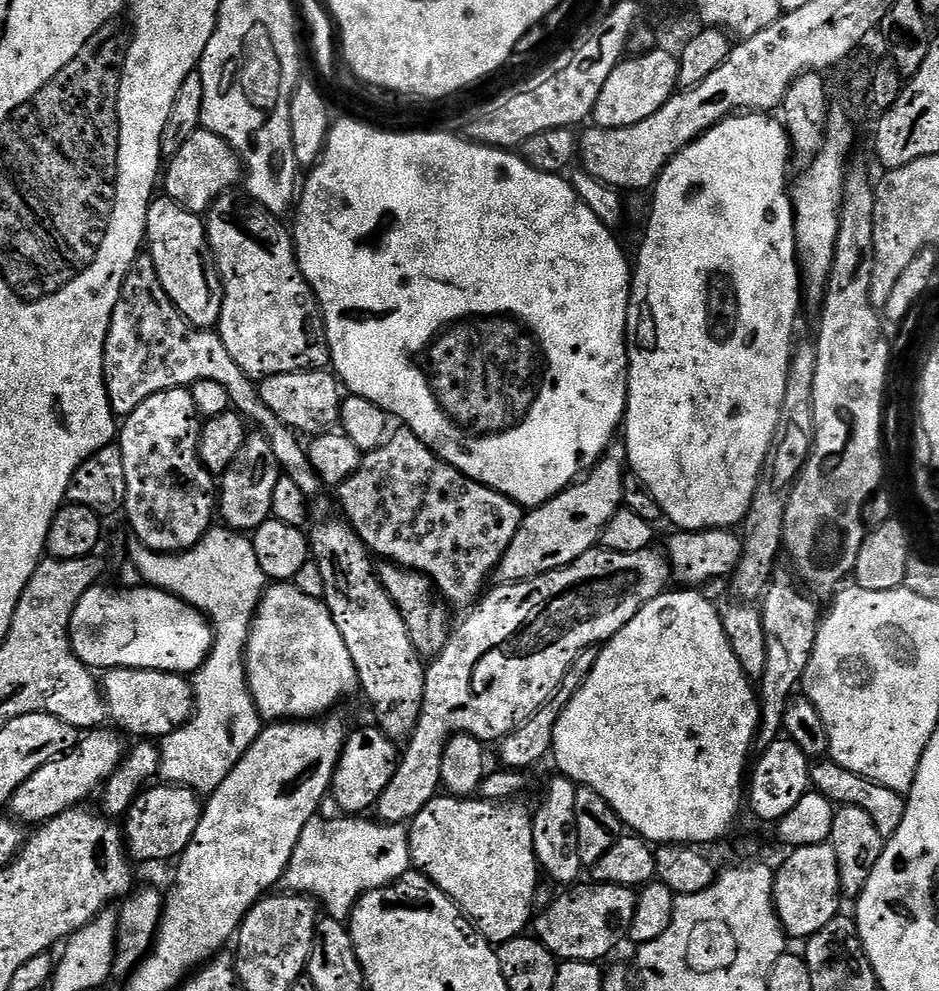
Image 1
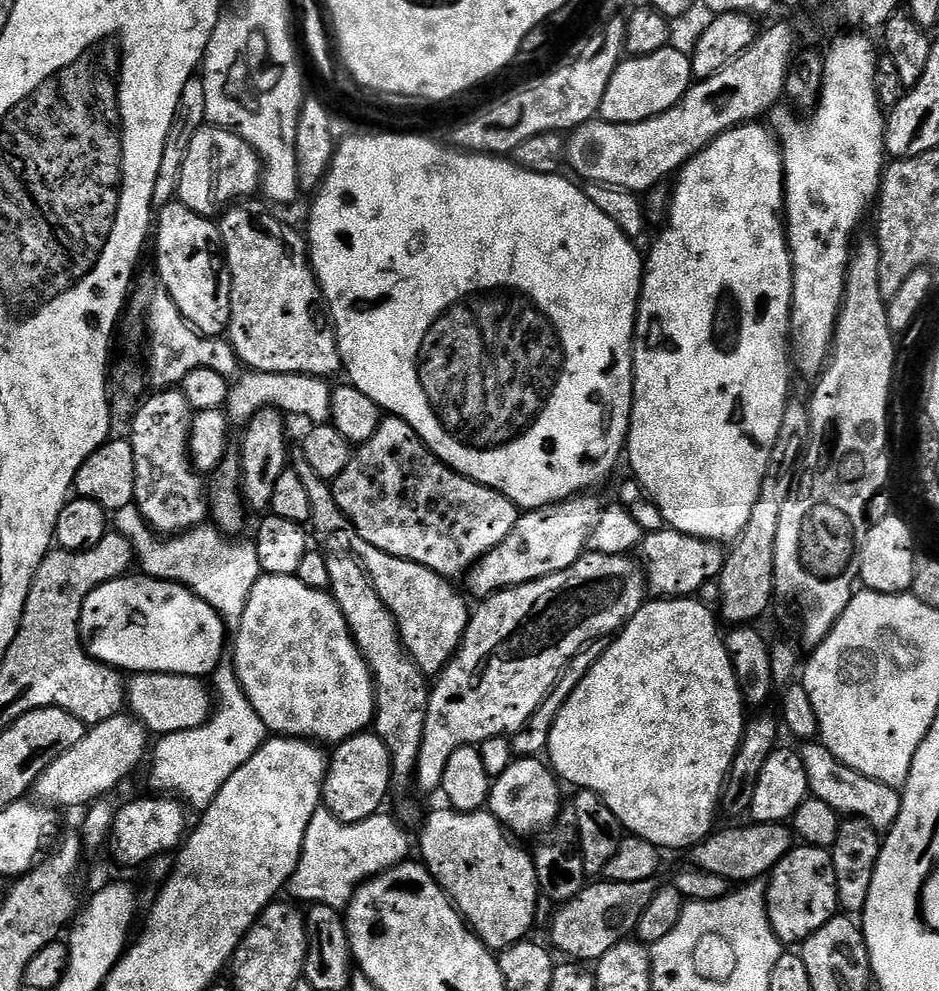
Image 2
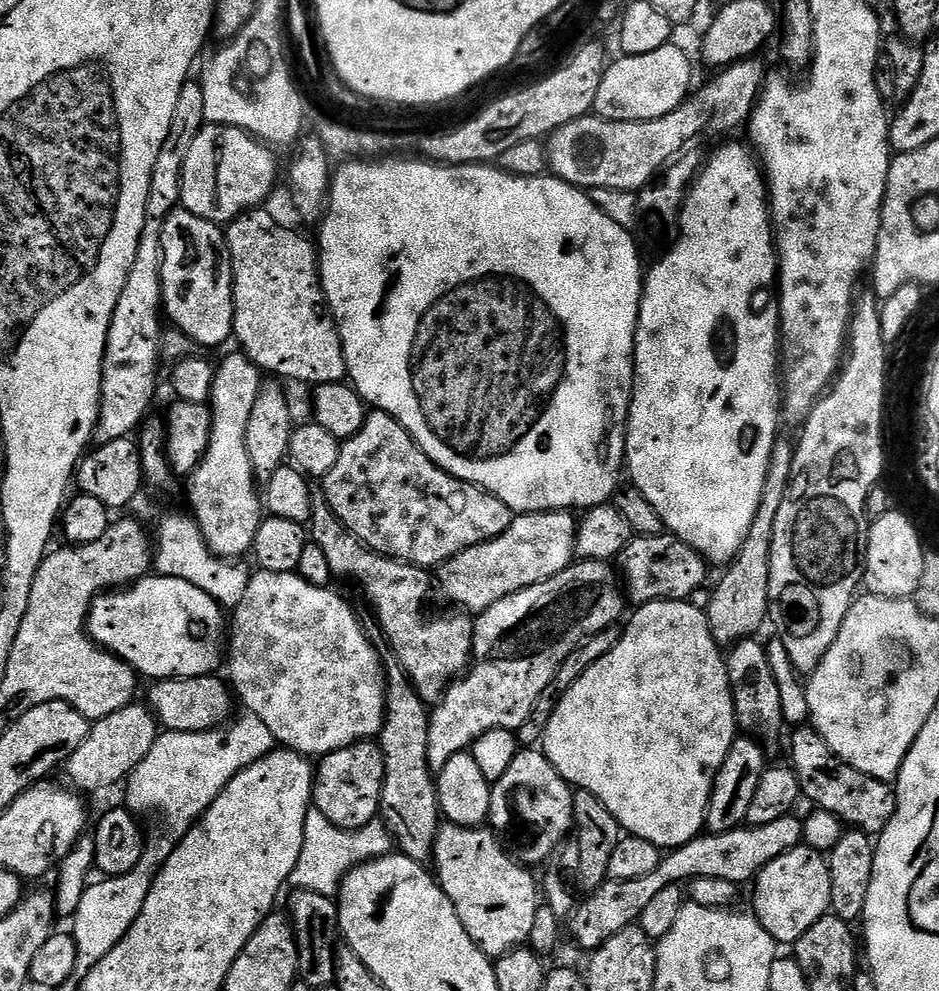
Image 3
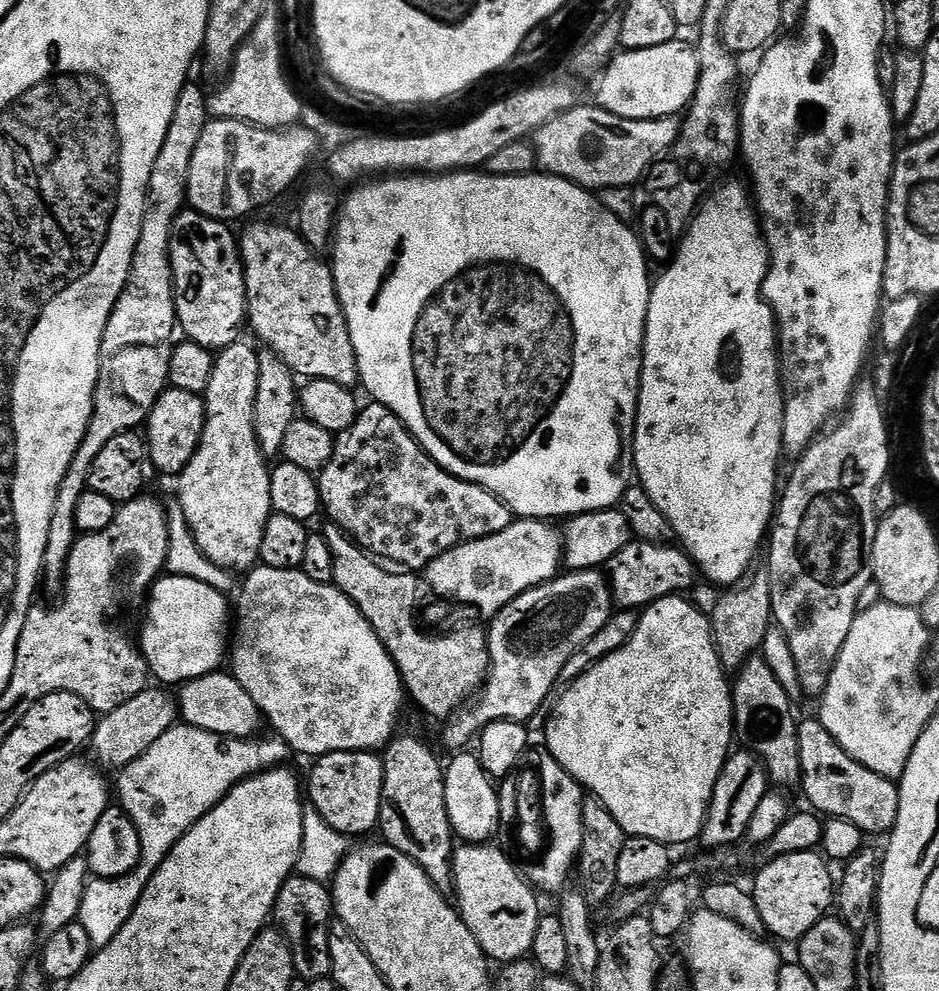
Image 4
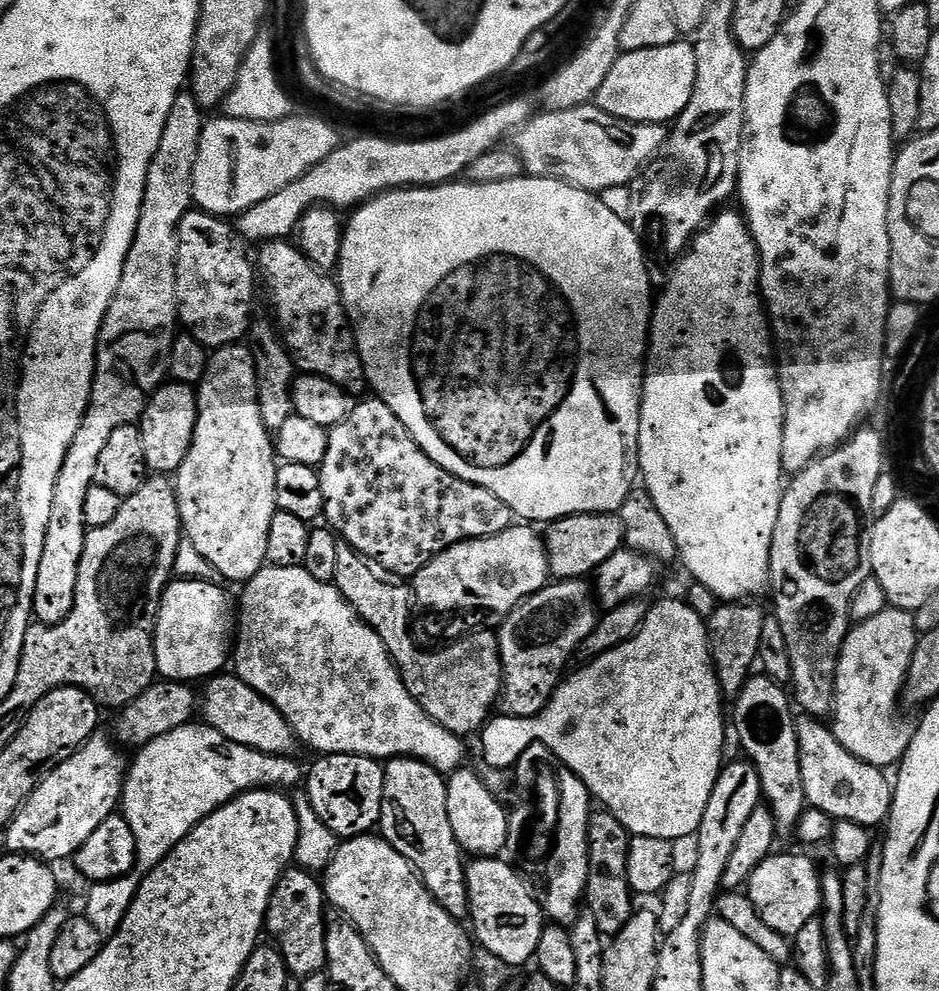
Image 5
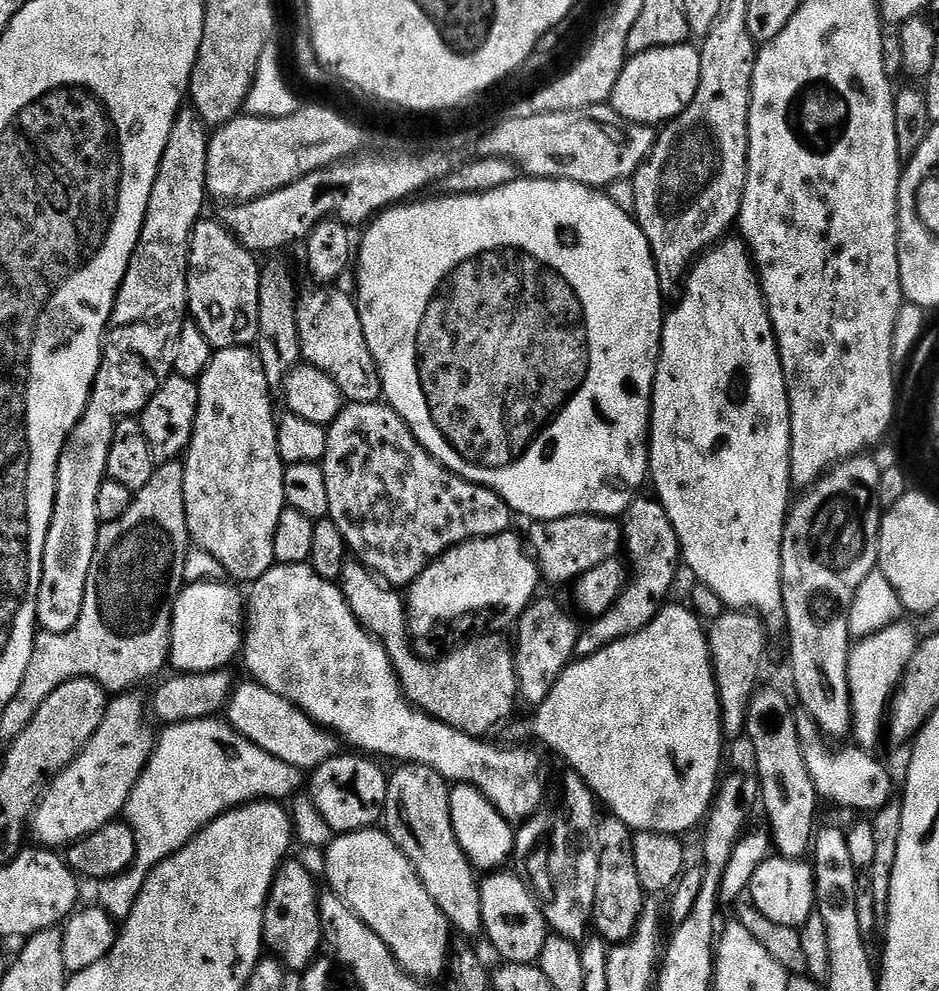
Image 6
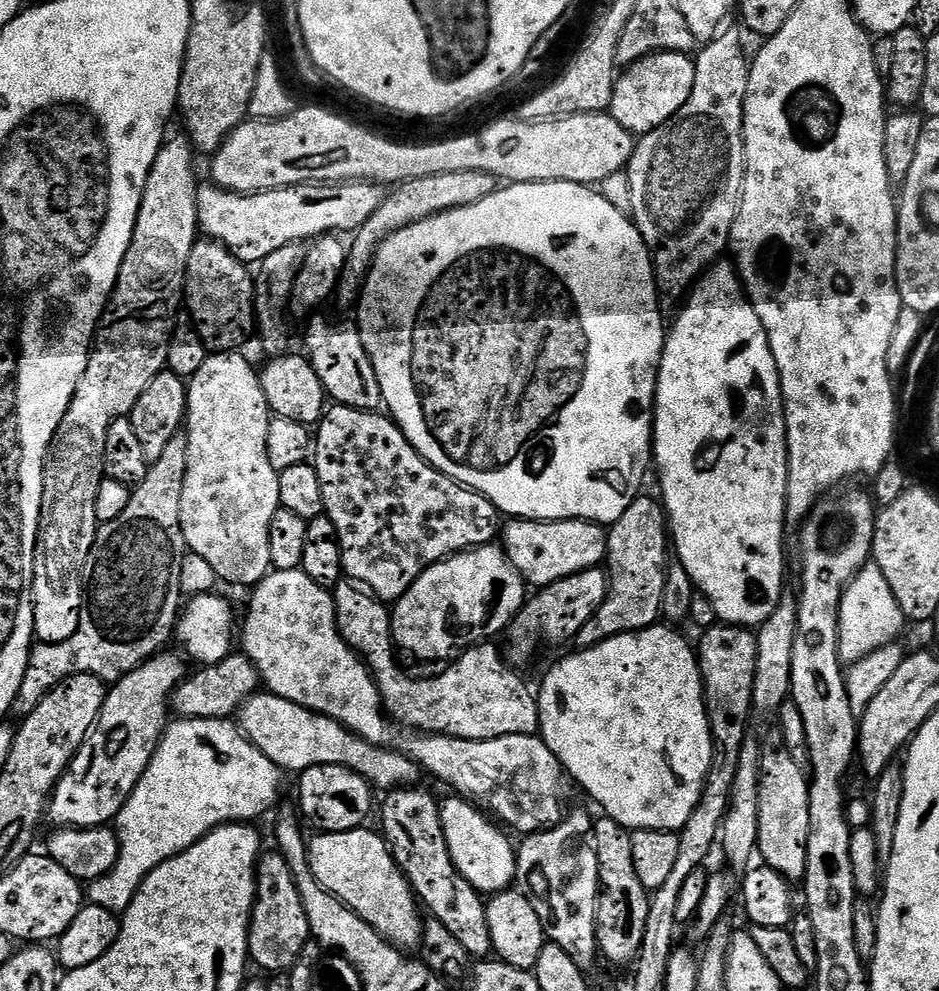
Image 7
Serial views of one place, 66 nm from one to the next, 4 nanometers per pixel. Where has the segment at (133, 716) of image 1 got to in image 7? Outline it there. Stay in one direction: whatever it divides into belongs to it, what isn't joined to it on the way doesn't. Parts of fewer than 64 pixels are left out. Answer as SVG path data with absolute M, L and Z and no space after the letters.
M269 690L257 691L242 705L238 713L238 727L253 746L262 750L262 754L266 754L266 758L285 773L299 774L314 766L342 766L357 772L376 790L395 790L421 783L420 765L404 753L366 742L338 722L306 710Z

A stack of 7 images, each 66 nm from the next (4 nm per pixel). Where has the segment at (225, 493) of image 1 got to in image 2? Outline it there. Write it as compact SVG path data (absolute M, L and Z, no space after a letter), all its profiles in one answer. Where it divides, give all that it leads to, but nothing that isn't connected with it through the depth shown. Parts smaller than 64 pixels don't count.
M260 408L253 414L248 423L243 425L244 437L240 440L240 494L244 497L244 503L249 509L263 513L271 509L274 496L274 485L278 478L290 464L290 447L288 448L288 436L284 433L285 413L279 408Z

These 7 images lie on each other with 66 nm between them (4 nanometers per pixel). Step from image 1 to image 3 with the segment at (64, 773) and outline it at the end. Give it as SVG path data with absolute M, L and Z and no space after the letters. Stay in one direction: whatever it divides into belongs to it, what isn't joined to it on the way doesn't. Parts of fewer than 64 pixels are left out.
M133 702L95 721L88 729L86 742L82 742L82 746L78 746L78 750L74 750L72 757L66 761L68 776L72 779L71 787L81 793L100 792L103 788L114 787L119 780L120 783L127 781L138 762L150 754L161 731L155 712L144 702Z

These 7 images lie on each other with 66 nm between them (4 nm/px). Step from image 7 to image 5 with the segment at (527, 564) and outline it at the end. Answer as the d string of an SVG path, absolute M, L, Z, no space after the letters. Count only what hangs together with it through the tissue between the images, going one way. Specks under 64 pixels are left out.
M598 512L595 514L585 514L583 516L564 516L561 520L553 520L547 525L548 533L543 533L542 539L544 541L544 547L548 554L548 571L556 580L578 580L581 578L588 578L595 573L598 566L602 566L602 562L606 562L606 558L610 558L610 554L621 551L625 547L624 543L624 523L620 521L619 515L609 514L606 512Z

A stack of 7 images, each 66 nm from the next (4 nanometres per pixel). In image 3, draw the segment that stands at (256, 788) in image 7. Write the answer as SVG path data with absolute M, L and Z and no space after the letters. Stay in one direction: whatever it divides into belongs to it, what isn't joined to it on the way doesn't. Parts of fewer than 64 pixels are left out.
M245 711L243 715L237 715L223 730L161 731L150 754L138 762L128 777L127 807L136 814L149 812L152 816L160 815L160 833L147 837L144 853L134 870L121 876L100 878L97 884L96 881L89 883L82 894L82 902L78 902L78 910L70 920L70 931L78 946L77 973L87 974L91 968L98 966L98 962L102 962L102 958L106 958L106 954L110 954L110 950L114 950L114 946L118 946L118 942L122 942L130 926L134 926L134 918L142 914L142 906L146 902L146 894L150 894L154 878L180 839L239 772L266 758L277 747L274 734L261 718L250 711Z

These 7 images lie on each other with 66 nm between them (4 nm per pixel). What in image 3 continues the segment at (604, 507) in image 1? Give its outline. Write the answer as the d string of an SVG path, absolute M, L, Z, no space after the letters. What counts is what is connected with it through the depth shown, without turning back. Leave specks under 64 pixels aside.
M561 510L558 512L525 512L517 515L511 526L500 536L492 540L482 542L478 546L470 546L462 550L454 558L450 558L445 564L439 565L440 584L448 591L452 600L465 604L467 611L479 614L486 611L494 602L506 598L515 592L521 592L535 584L546 582L554 578L558 573L566 571L569 564L573 563L576 552L576 533L578 531L578 520L571 511Z

